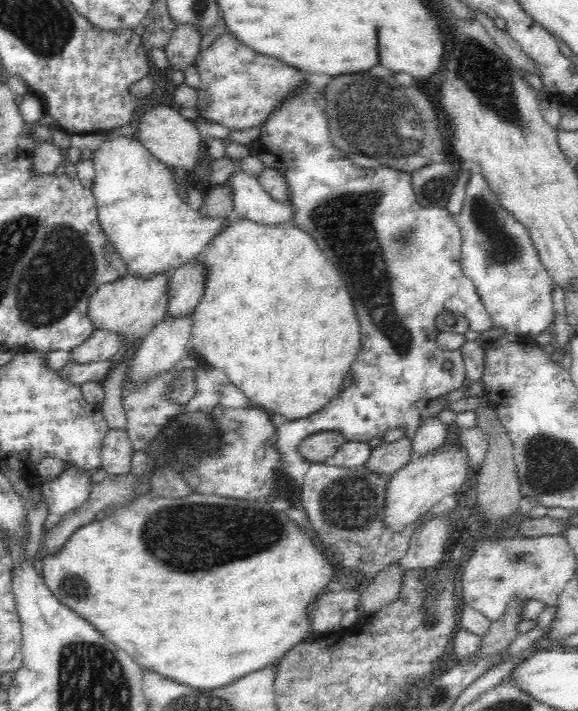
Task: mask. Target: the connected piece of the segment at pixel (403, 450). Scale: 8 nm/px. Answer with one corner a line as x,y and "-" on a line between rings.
402,437
395,442
382,442
368,454
368,460
364,462
364,466
379,475
393,474
408,463
410,454
412,454
411,438

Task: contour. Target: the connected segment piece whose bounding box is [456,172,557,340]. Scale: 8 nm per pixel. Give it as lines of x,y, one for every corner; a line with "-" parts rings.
480,172
469,174
464,200
456,223
462,237
461,269
464,275
473,282
483,307
492,319
493,326
535,340
542,332
549,330
550,324
557,323
551,296
553,278
541,263
529,230
499,203
499,199
496,198

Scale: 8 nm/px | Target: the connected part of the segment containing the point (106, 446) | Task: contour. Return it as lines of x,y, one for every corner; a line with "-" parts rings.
109,429
101,450
101,470
108,475
128,474
132,450
126,429

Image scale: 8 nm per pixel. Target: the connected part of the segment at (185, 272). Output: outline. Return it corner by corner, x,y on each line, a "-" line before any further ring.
200,259
181,264
170,273
166,315
173,319
192,316
205,292
206,269

